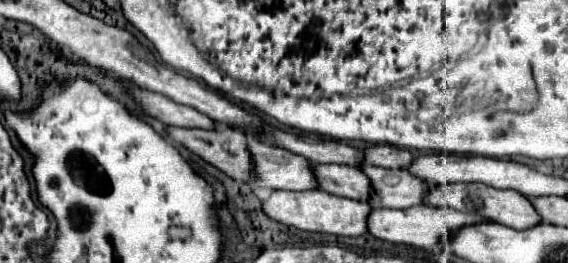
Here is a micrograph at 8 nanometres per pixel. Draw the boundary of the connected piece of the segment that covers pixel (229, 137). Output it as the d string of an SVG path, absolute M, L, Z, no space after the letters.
M168 126L166 134L182 144L184 148L188 148L190 152L198 154L202 160L206 160L208 164L216 166L218 170L222 170L224 174L228 174L234 180L242 180L246 182L252 174L252 162L250 162L250 152L248 152L248 138L238 132L238 130L202 130L202 128L176 128L176 126Z

